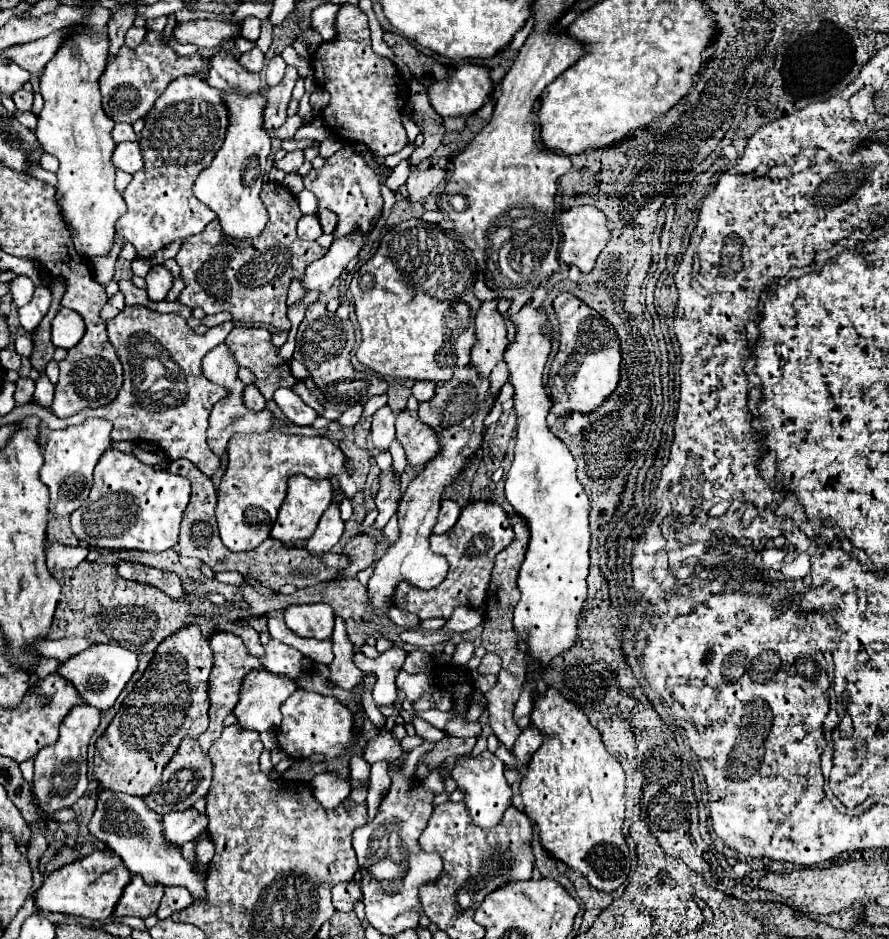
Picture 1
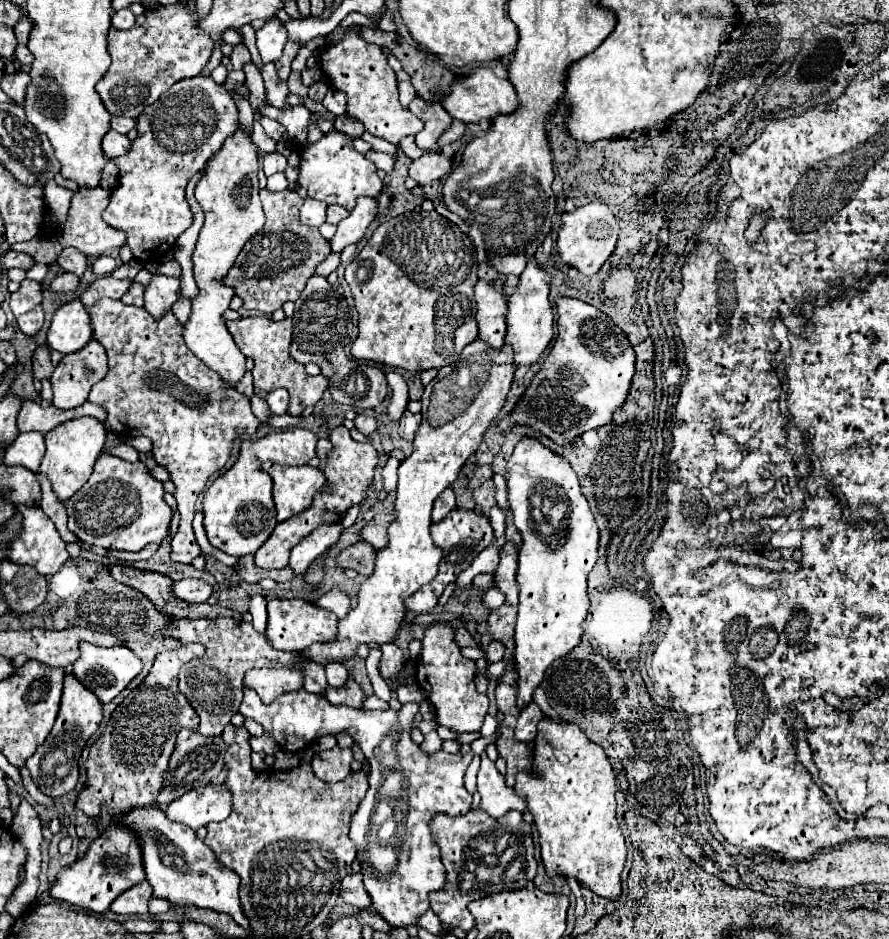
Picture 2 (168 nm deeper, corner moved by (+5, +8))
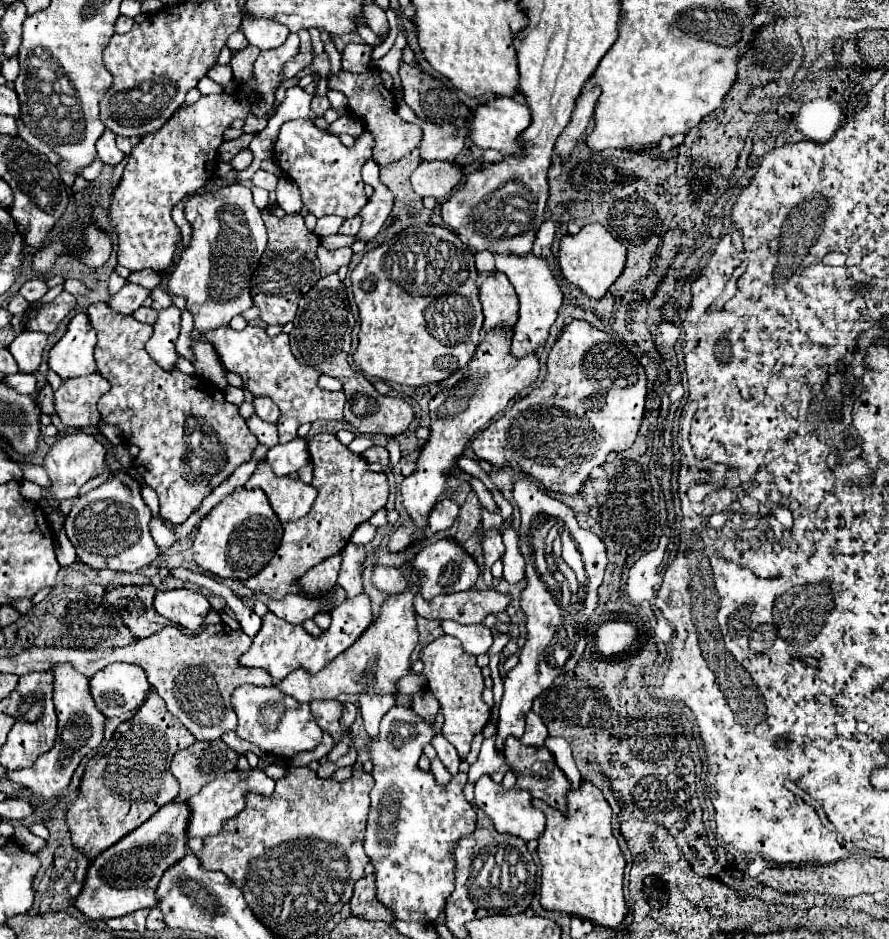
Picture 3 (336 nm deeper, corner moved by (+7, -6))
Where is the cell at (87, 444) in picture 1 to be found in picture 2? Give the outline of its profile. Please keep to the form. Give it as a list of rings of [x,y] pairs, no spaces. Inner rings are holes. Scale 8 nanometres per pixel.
[[[90,416],[68,420],[46,434],[46,456],[40,464],[40,474],[52,482],[54,494],[62,502],[72,498],[72,494],[76,494],[88,482],[94,462],[100,450],[104,448],[104,442],[106,442],[104,426],[96,418],[90,418]]]

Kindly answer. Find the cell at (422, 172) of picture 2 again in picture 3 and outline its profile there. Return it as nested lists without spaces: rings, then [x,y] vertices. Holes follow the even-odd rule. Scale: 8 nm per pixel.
[[[420,162],[420,166],[412,174],[412,188],[420,196],[432,198],[448,198],[452,190],[460,184],[462,172],[450,162]]]

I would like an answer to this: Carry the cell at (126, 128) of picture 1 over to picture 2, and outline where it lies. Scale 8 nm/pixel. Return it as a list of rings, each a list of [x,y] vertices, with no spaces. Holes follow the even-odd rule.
[[[114,116],[112,118],[112,130],[120,132],[120,134],[128,134],[134,126],[136,126],[136,120],[128,120],[124,116]]]

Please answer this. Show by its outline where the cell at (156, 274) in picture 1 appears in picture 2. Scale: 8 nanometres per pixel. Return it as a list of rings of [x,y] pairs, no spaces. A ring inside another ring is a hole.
[[[152,276],[150,284],[144,292],[144,308],[150,312],[154,320],[160,320],[166,312],[170,312],[172,304],[180,294],[180,278],[168,276]]]

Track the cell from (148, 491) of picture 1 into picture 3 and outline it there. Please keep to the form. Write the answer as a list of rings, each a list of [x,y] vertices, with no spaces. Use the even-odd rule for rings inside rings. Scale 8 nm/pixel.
[[[118,470],[118,472],[112,472],[110,478],[104,484],[100,484],[98,488],[90,490],[84,496],[78,496],[76,504],[72,506],[72,510],[64,522],[66,536],[74,544],[78,560],[88,564],[90,568],[110,568],[110,570],[122,570],[122,572],[136,572],[138,568],[148,566],[158,558],[158,546],[156,546],[156,542],[150,534],[150,528],[148,528],[148,524],[152,520],[152,512],[146,506],[140,490],[142,490],[140,484],[132,476]]]

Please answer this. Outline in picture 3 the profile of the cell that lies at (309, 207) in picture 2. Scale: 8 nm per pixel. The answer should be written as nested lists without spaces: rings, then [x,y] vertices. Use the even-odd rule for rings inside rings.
[[[322,216],[322,218],[316,222],[316,230],[314,230],[314,234],[320,236],[320,238],[330,236],[330,234],[336,234],[342,222],[344,222],[344,220],[338,218],[338,216]]]

